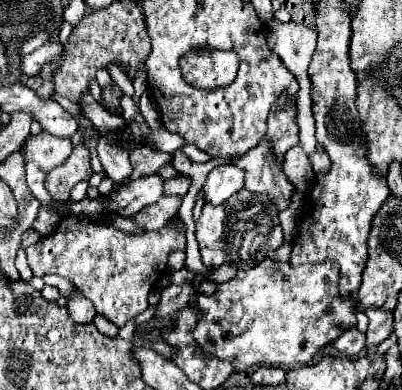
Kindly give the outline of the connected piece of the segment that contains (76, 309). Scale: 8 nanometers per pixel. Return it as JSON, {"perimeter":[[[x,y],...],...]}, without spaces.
{"perimeter":[[[47,274],[43,276],[45,282],[49,286],[55,286],[61,296],[67,298],[67,310],[69,310],[69,316],[77,320],[77,324],[89,324],[93,322],[95,318],[95,308],[93,304],[75,288],[75,284],[67,278],[61,278],[61,276],[55,276],[55,274]]]}

